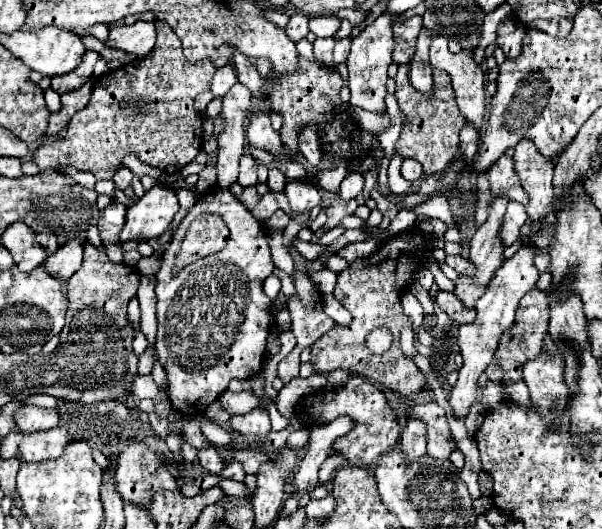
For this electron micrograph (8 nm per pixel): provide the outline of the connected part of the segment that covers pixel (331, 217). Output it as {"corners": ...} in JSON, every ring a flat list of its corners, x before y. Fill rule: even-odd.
{"corners":[[340,195,332,201,332,205,326,209,326,213,328,213,328,221,326,221,326,225,320,229,320,231,316,231,316,237,320,237,320,235,324,235,326,231,330,231,330,229,334,229,334,227,338,227,340,225,340,221,344,219,344,217,348,217,348,215,354,215,354,211,356,211,356,207,358,207,358,203,356,203,356,199,352,199,352,201,348,201,348,203,340,203]]}

